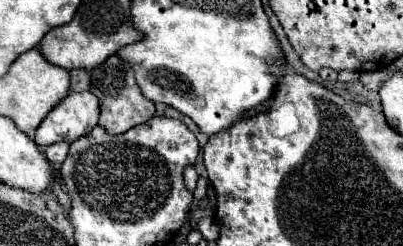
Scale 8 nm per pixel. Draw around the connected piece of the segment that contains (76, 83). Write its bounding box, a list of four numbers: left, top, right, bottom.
[70,69,90,91]

